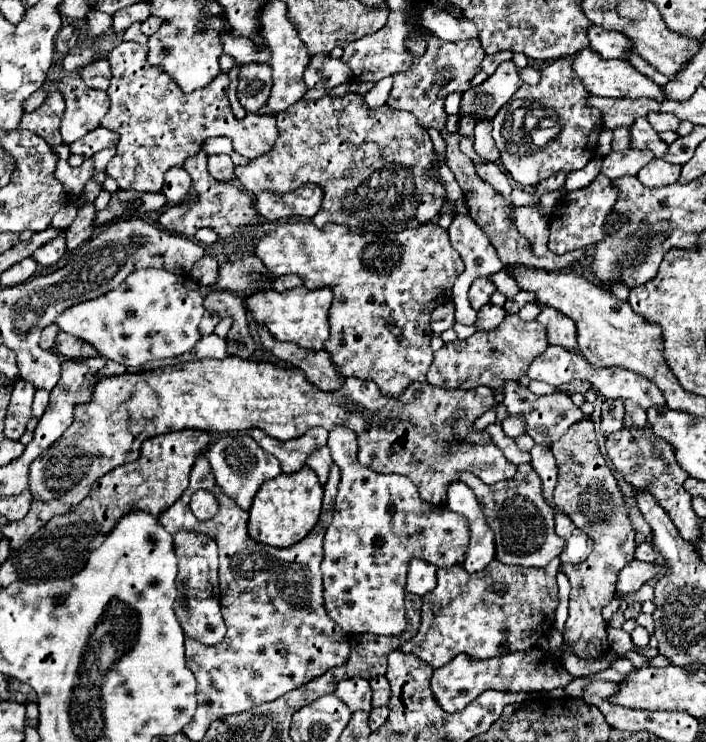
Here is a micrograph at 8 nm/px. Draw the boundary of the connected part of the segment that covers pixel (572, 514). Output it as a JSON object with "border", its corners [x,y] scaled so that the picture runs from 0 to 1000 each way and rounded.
{"border":[[[823,567],[803,578],[803,584],[783,597],[783,613],[789,621],[789,654],[783,662],[786,683],[800,691],[826,718],[840,726],[840,745],[817,761],[797,759],[795,770],[809,783],[806,834],[800,840],[797,861],[812,869],[812,880],[823,888],[846,888],[863,877],[860,842],[851,832],[851,821],[871,805],[868,783],[877,770],[897,756],[899,716],[891,699],[885,670],[874,656],[865,632],[857,627],[851,605],[846,600],[840,567]]]}

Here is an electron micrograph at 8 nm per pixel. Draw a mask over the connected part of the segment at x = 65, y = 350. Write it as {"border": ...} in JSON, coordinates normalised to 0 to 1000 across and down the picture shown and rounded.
{"border":[[[89,446],[81,451],[78,473],[98,481],[98,484],[118,484],[118,481],[137,481],[140,478],[132,465],[126,465],[123,460],[112,457],[106,451],[89,449]]]}

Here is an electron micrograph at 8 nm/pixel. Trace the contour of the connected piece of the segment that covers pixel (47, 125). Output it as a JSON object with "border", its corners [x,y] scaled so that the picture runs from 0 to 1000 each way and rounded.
{"border":[[[75,123],[75,125],[67,128],[67,133],[61,136],[61,142],[52,144],[52,150],[33,152],[27,171],[52,179],[72,198],[92,195],[89,187],[86,187],[86,182],[84,182],[84,163],[86,163],[89,147],[92,147],[89,128],[84,123]]]}

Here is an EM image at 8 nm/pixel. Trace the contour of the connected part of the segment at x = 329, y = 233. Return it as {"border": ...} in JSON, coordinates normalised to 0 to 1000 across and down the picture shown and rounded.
{"border":[[[404,298],[370,319],[361,344],[373,352],[384,373],[418,368],[429,376],[432,387],[466,384],[472,389],[475,400],[466,419],[469,454],[460,473],[469,478],[469,489],[480,505],[528,513],[548,535],[568,532],[582,513],[602,513],[613,484],[613,473],[608,468],[610,419],[639,403],[639,387],[656,365],[653,346],[636,327],[636,314],[619,301],[602,301],[565,314],[523,317],[477,301],[463,301],[458,309],[449,309],[443,301]]]}

